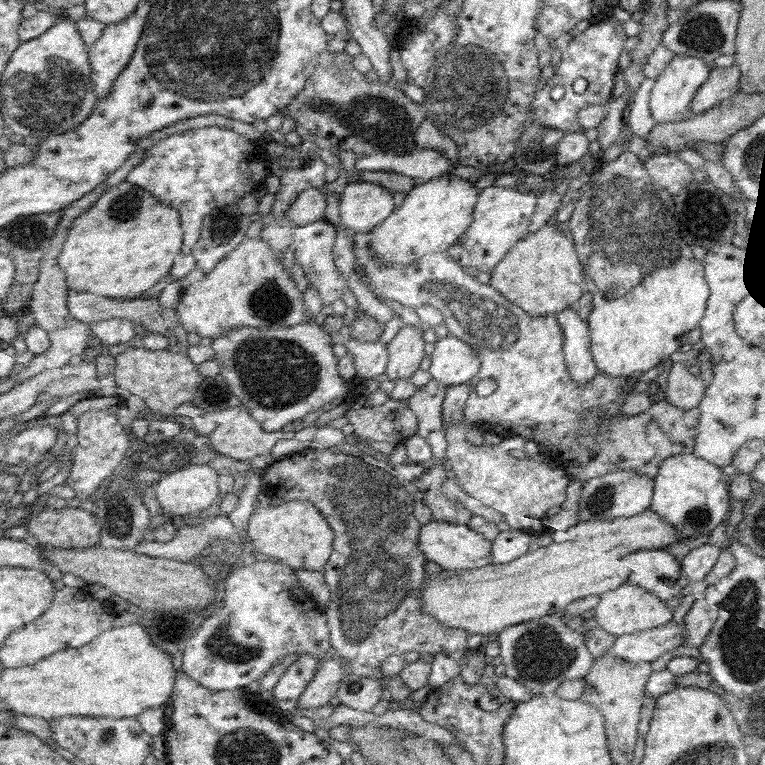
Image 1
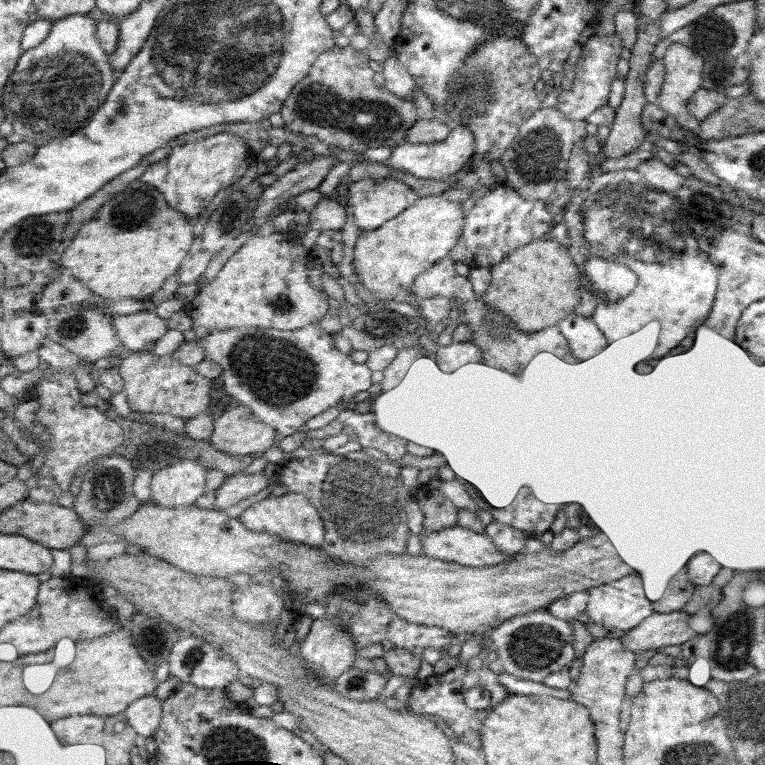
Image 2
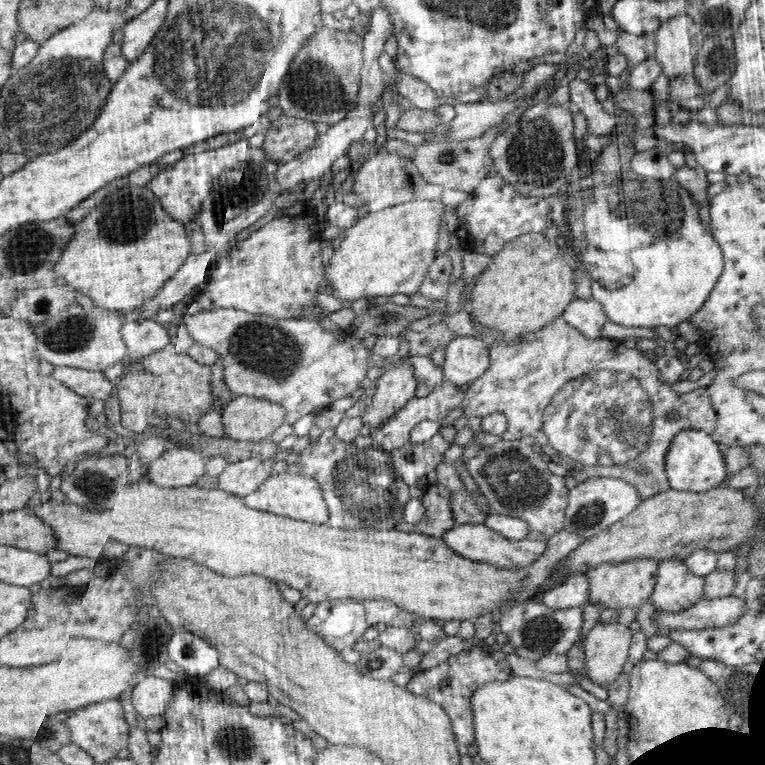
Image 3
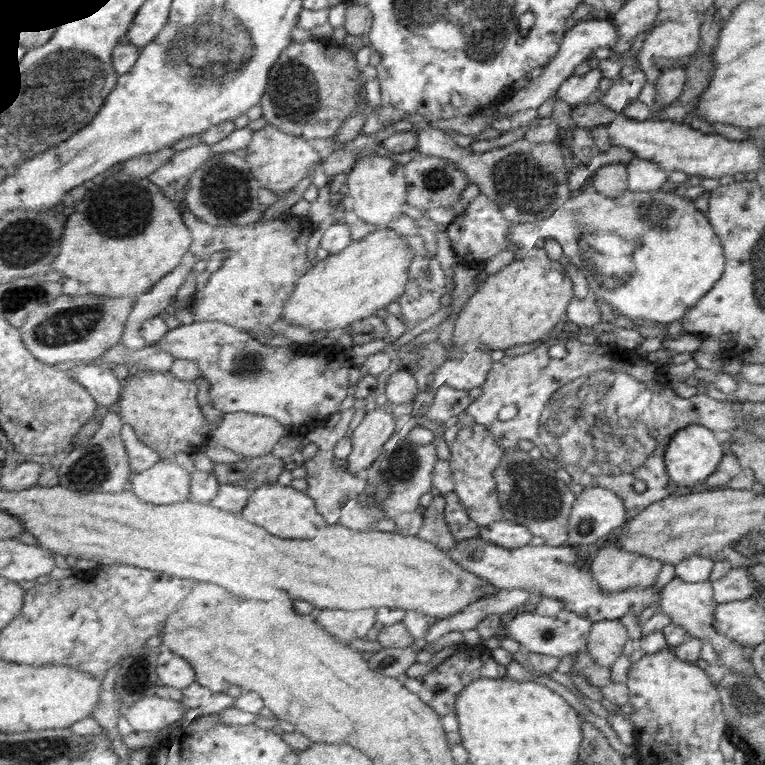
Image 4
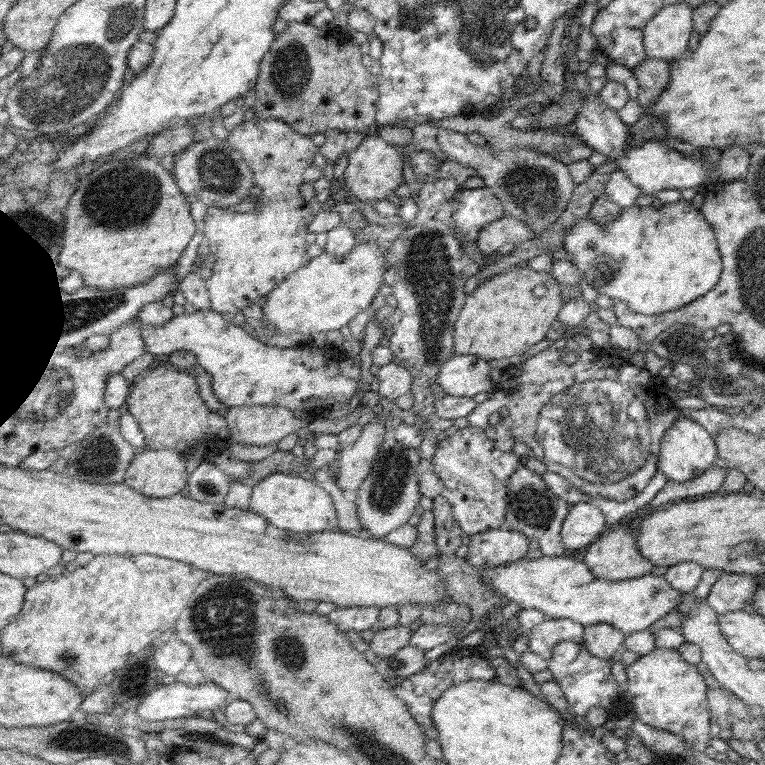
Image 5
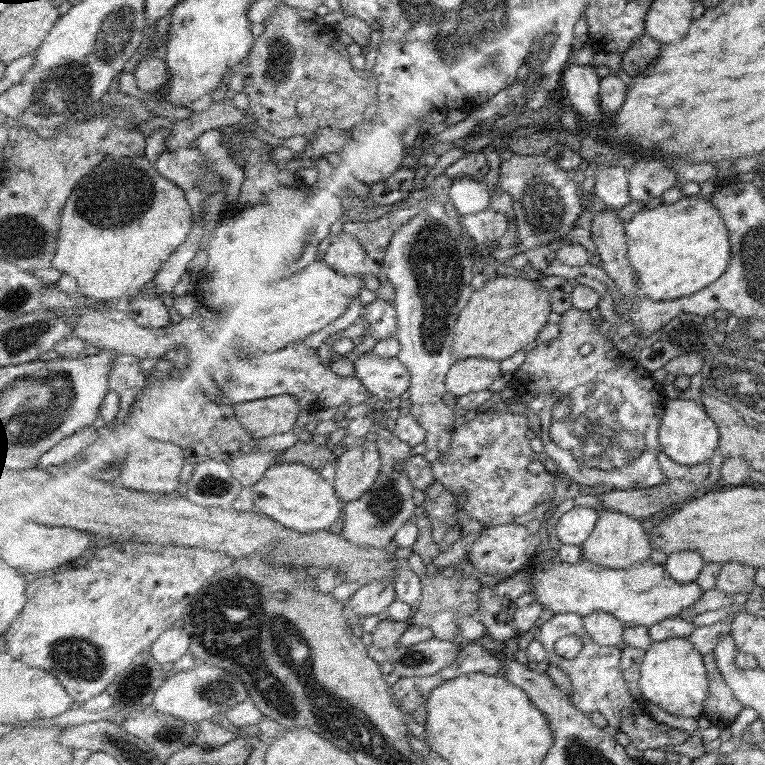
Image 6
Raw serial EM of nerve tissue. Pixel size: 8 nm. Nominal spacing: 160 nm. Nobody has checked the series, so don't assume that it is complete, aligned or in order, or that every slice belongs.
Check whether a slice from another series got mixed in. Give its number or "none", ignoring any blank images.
none

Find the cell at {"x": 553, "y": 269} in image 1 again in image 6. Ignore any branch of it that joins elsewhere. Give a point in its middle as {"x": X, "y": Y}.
{"x": 506, "y": 315}

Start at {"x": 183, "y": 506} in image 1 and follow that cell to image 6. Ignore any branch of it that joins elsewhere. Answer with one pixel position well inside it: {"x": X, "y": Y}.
{"x": 154, "y": 467}

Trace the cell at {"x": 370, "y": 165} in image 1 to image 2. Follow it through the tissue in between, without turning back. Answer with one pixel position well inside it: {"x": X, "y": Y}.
{"x": 434, "y": 161}

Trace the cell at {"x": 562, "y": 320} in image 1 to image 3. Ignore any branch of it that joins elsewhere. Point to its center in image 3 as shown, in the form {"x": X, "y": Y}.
{"x": 587, "y": 315}

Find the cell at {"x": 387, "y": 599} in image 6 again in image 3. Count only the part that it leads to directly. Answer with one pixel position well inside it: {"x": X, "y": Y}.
{"x": 341, "y": 623}

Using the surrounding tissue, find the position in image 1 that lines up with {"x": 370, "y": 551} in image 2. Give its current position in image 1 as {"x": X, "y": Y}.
{"x": 378, "y": 554}

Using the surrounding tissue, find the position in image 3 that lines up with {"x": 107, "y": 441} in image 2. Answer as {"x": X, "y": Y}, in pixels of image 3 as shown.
{"x": 103, "y": 453}

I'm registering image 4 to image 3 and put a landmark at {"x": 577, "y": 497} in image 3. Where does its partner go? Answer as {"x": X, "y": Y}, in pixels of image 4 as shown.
{"x": 578, "y": 502}

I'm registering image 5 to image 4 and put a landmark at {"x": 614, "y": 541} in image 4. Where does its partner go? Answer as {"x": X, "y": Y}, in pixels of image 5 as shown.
{"x": 609, "y": 548}

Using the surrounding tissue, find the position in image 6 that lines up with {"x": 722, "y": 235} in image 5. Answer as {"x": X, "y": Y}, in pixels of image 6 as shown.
{"x": 727, "y": 230}

